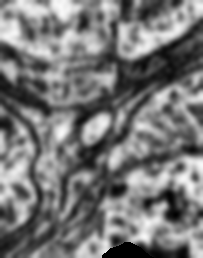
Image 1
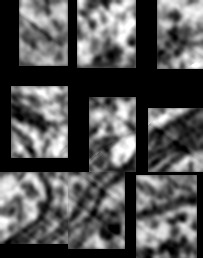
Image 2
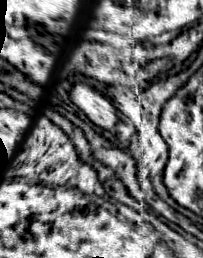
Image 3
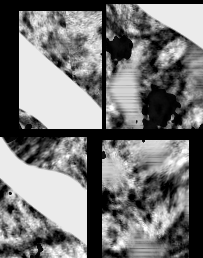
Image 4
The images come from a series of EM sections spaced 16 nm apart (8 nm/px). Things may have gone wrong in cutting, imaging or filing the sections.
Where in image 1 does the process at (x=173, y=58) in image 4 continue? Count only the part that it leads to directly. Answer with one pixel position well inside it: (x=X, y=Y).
(x=95, y=127)

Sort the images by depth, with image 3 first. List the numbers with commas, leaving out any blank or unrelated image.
3, 1, 2, 4

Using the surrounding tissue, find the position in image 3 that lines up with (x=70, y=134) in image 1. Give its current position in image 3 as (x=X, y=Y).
(x=124, y=115)

